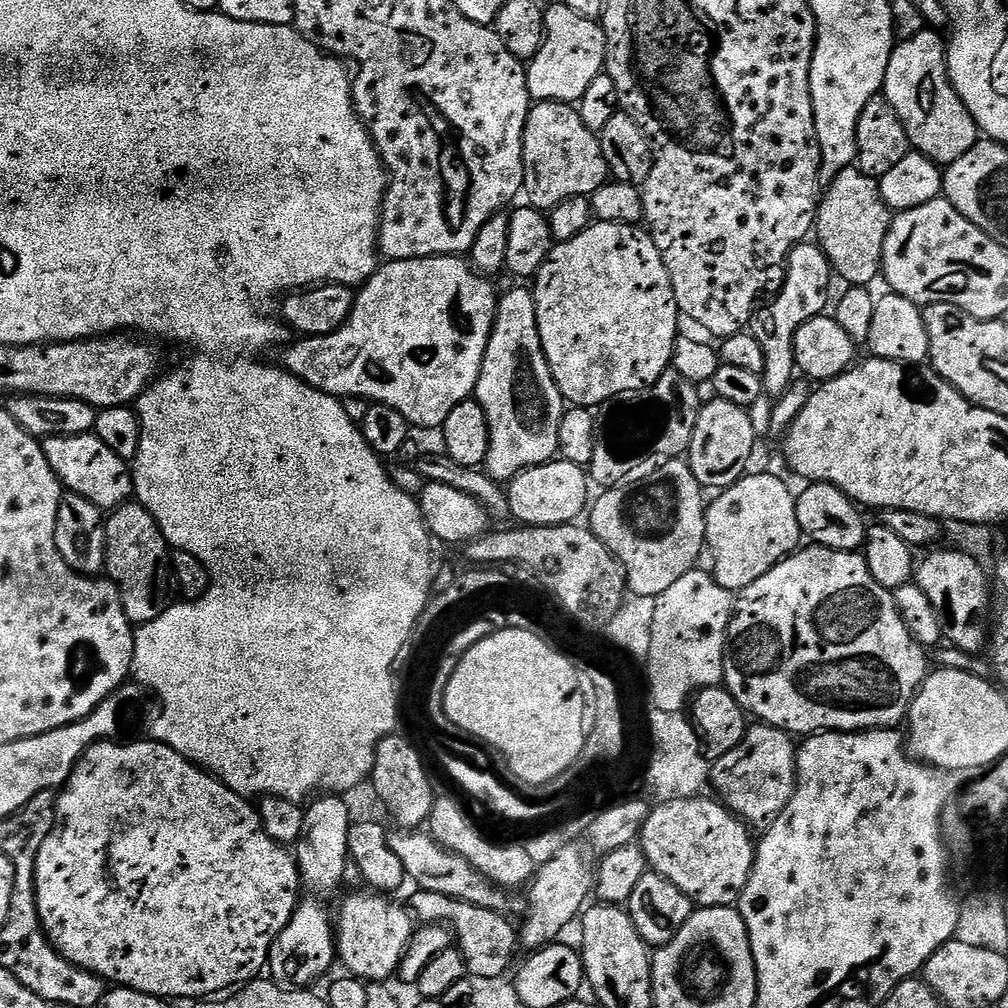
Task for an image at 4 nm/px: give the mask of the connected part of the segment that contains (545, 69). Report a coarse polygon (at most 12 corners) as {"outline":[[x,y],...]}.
{"outline":[[562,2],[544,14],[528,95],[575,105],[606,68],[597,21]]}

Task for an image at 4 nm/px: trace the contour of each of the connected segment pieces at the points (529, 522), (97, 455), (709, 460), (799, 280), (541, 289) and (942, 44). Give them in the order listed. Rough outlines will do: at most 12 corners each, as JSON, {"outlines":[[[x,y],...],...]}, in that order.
{"outlines":[[[563,458],[506,488],[511,519],[571,524],[590,504],[589,473]],[[45,436],[67,491],[115,510],[133,499],[132,469],[102,438]],[[701,407],[686,459],[705,489],[745,475],[756,448],[749,409]],[[816,242],[788,255],[771,301],[764,391],[780,396],[797,375],[794,338],[828,304],[834,269]],[[593,222],[534,277],[569,405],[649,388],[676,350],[651,235]],[[925,30],[892,49],[883,99],[911,147],[958,162],[982,132]]]}

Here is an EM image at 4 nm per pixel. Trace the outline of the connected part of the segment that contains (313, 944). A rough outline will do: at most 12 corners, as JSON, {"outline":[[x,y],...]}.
{"outline":[[340,794],[304,808],[294,846],[304,893],[267,962],[307,989],[337,959],[328,899],[350,868]]}

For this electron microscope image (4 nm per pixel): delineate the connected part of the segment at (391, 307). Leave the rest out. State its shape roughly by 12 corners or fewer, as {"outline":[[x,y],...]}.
{"outline":[[463,255],[381,263],[282,360],[443,429],[498,291]]}

